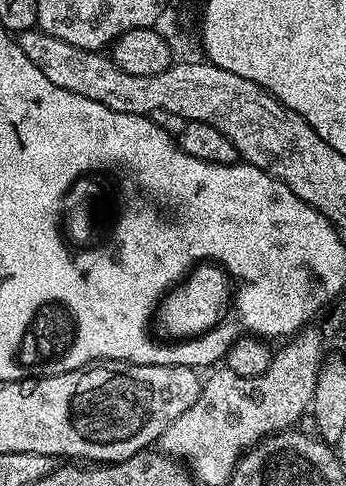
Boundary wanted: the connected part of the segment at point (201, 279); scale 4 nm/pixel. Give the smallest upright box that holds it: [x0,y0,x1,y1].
[153,263,231,342]

